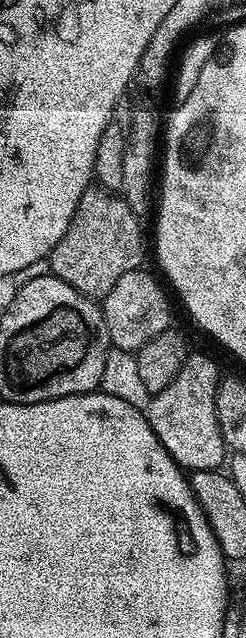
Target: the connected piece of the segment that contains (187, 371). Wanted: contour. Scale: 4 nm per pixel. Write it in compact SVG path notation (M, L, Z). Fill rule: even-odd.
M192 353L185 360L181 372L173 376L161 393L152 397L145 409L147 423L153 428L157 440L161 440L165 452L173 456L184 472L218 470L224 465L225 447L217 424L215 403L220 381L218 364L207 354Z

